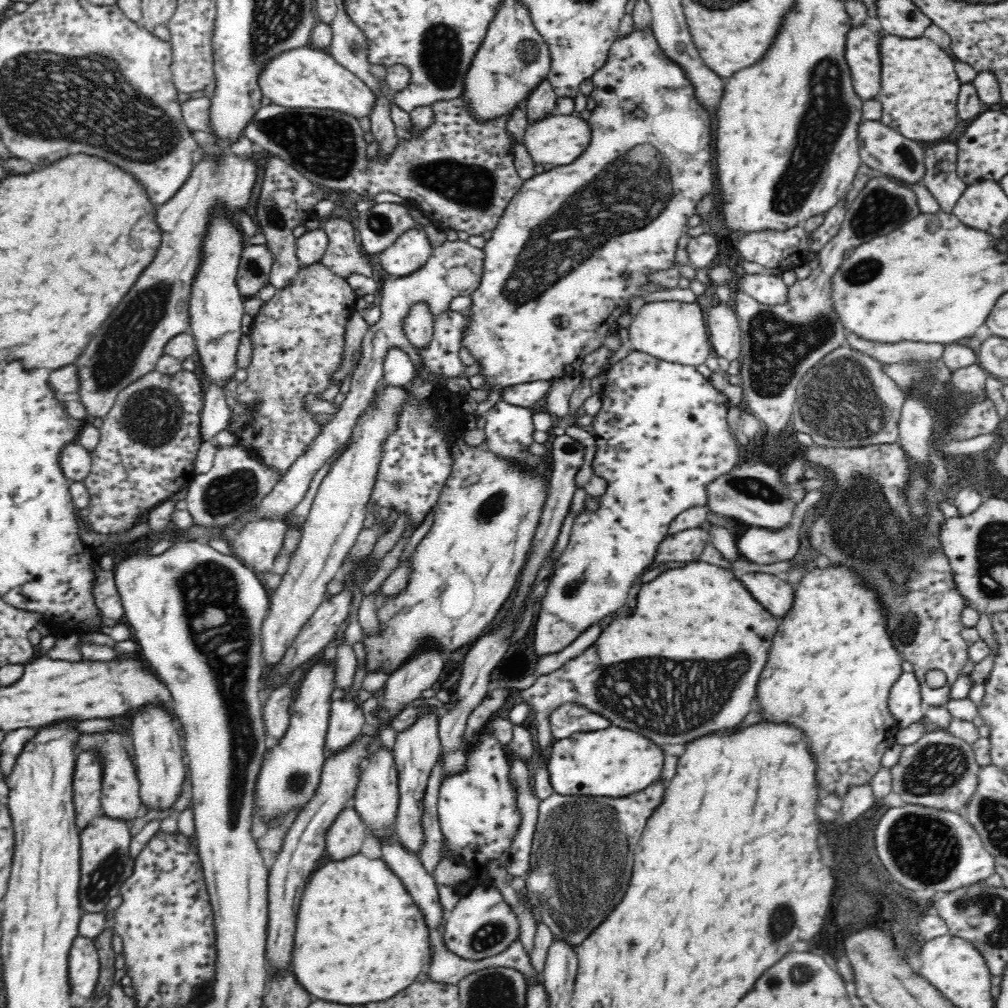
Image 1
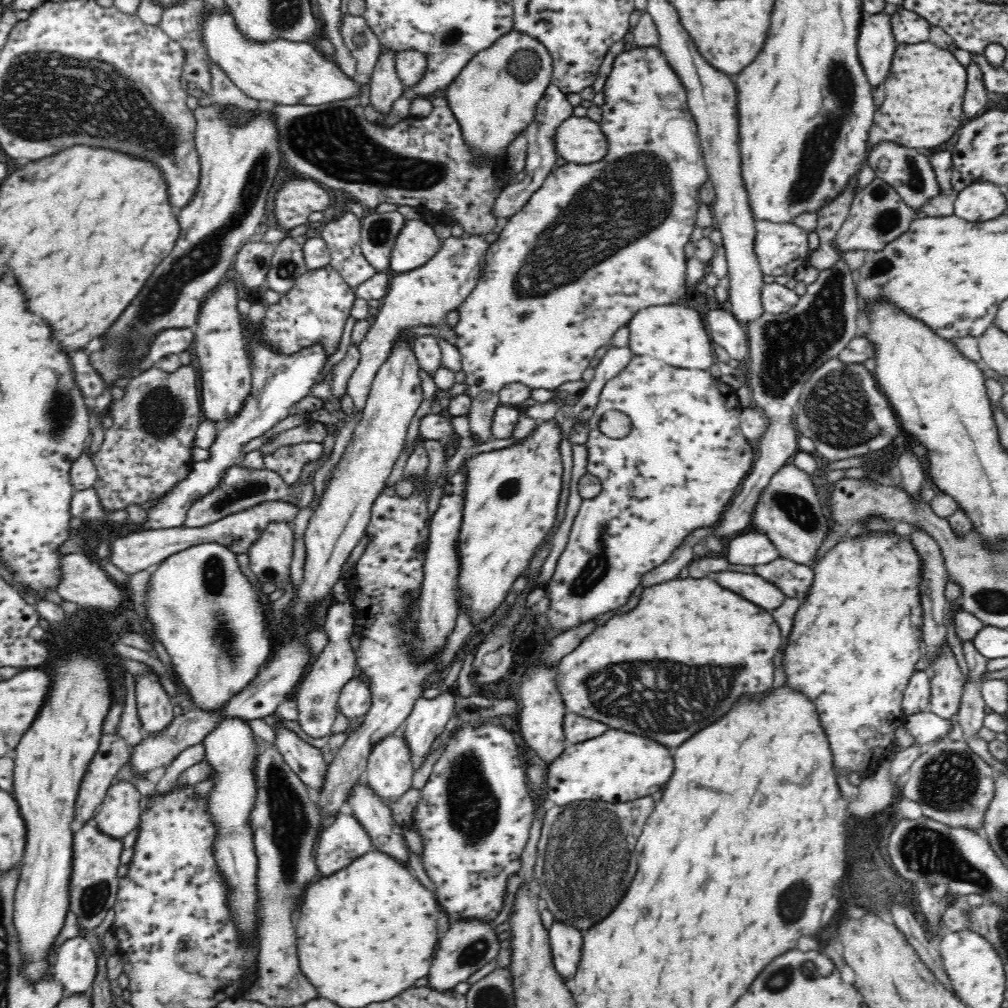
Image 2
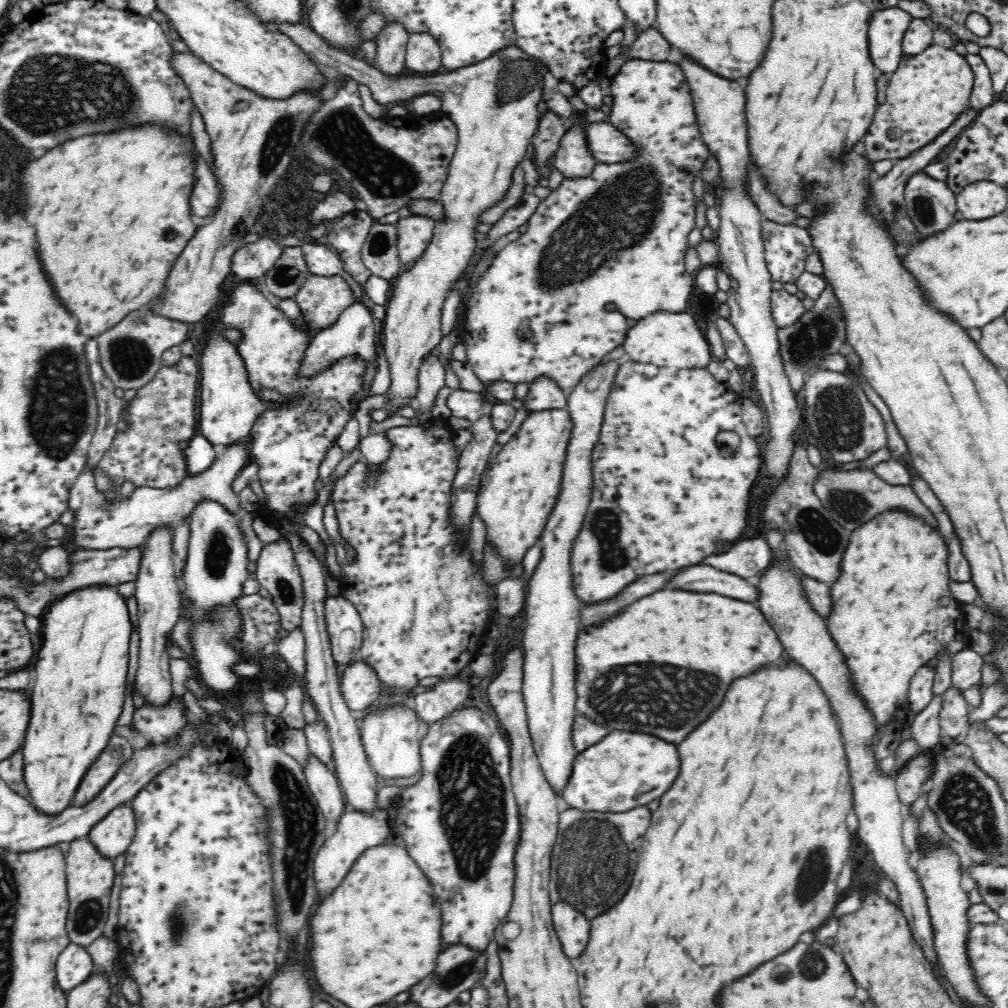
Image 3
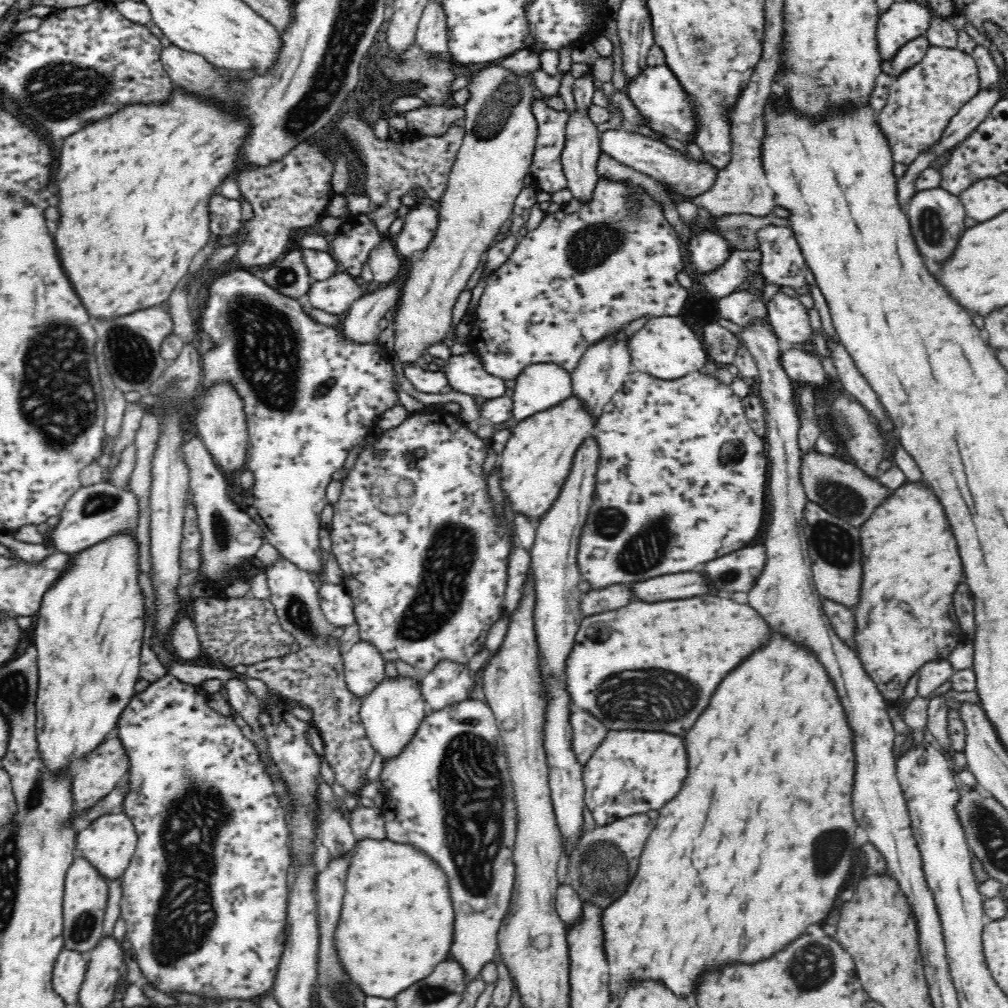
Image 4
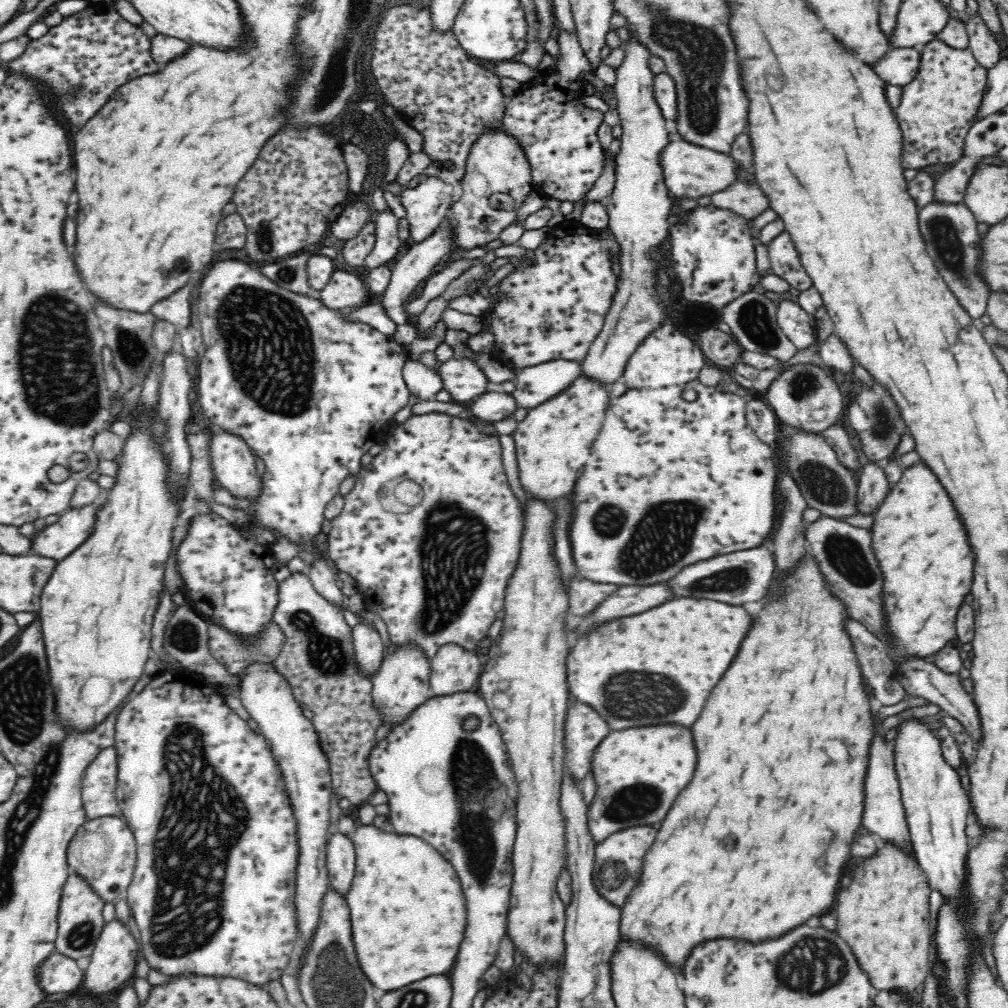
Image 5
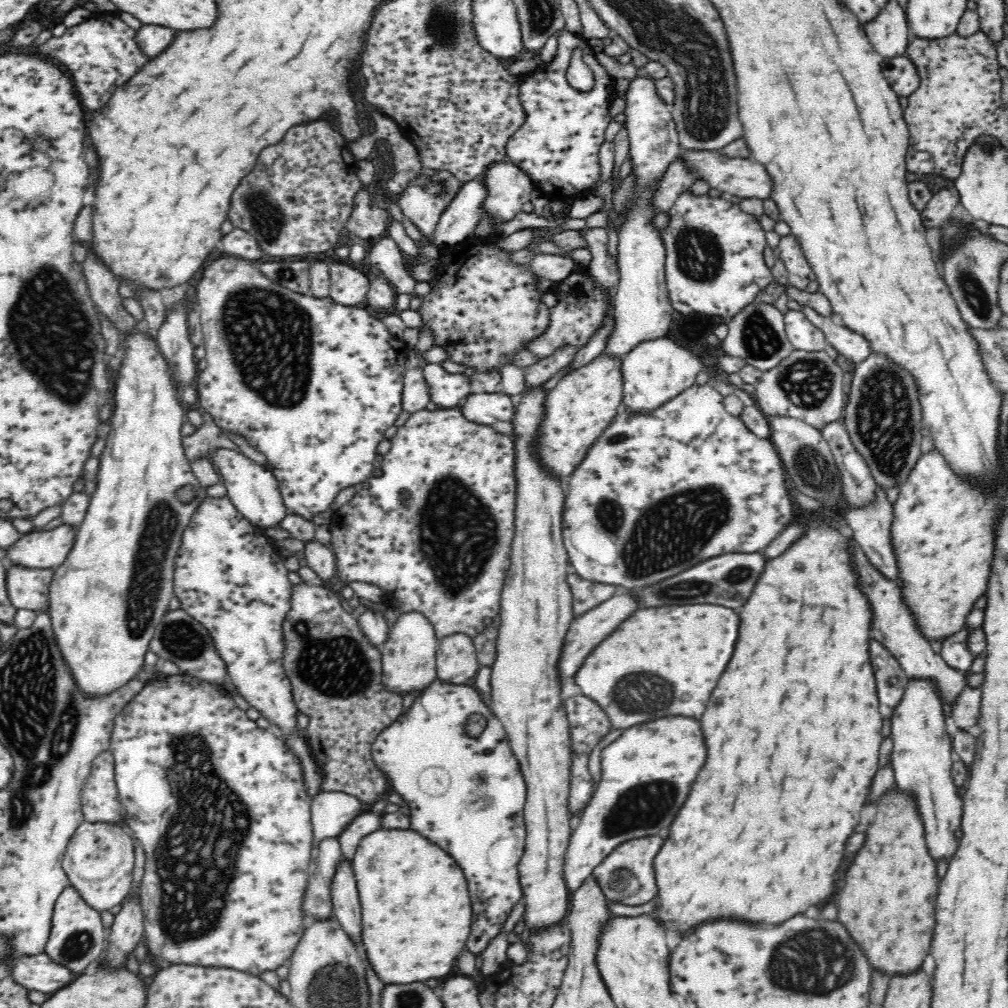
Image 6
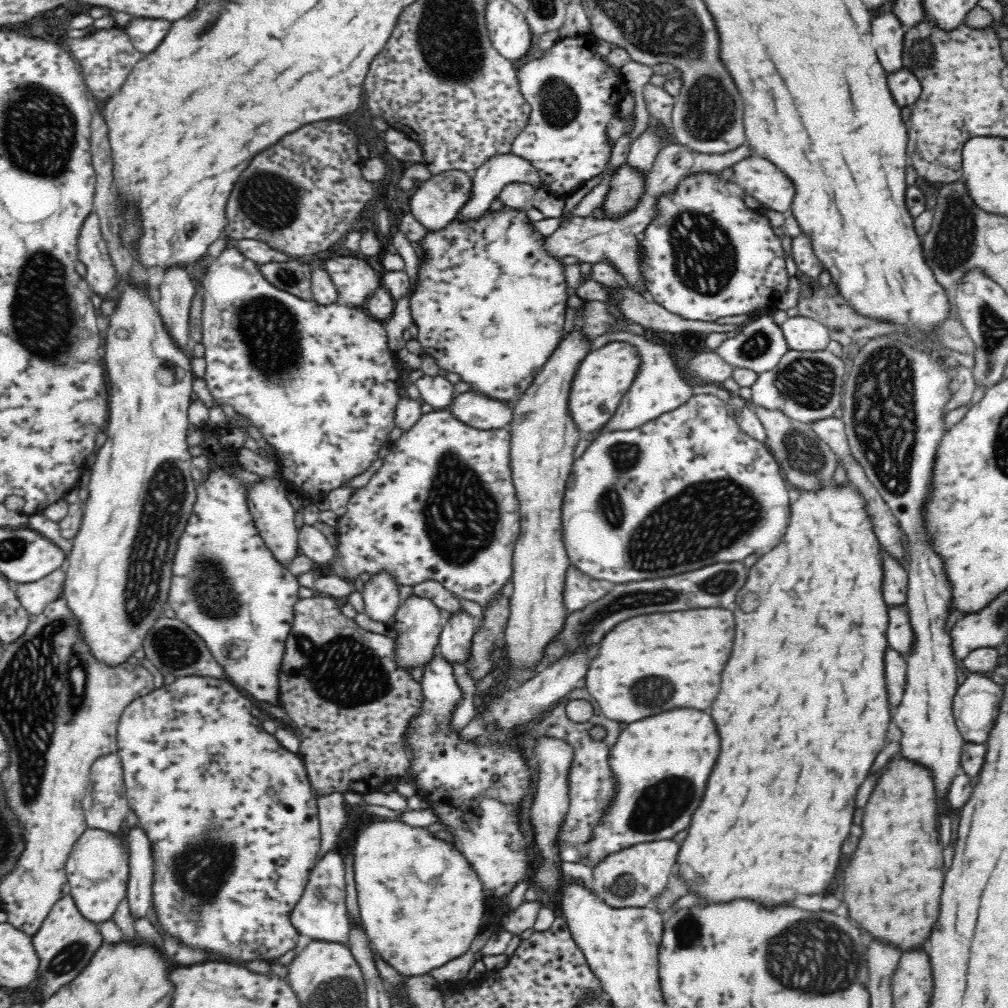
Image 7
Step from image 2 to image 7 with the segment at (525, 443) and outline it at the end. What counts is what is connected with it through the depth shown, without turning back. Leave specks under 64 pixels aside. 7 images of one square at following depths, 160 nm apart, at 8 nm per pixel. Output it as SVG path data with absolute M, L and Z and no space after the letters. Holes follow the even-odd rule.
M613 341L588 353L574 375L569 407L572 418L582 432L596 432L612 418L623 396L634 384L640 368L638 349L632 344Z

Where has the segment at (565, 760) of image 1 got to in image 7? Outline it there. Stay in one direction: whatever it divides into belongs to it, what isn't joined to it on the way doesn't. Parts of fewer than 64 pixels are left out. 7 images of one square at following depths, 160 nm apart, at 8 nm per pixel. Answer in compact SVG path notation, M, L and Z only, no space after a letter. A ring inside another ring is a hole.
M674 708L658 716L648 716L644 720L635 720L620 732L618 742L610 751L610 767L619 784L616 802L609 808L609 813L596 825L593 839L589 842L589 859L584 864L594 867L603 858L635 844L657 840L672 840L678 832L690 826L690 820L700 806L708 776L716 764L720 752L720 736L716 724L708 712L696 708Z

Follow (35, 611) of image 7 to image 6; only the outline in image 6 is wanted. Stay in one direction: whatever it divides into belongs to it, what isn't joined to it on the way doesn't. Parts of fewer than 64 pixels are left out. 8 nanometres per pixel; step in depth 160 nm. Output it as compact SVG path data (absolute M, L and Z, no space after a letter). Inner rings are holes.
M8 567L6 582L12 606L37 612L47 610L54 573L55 569L28 570L24 567Z

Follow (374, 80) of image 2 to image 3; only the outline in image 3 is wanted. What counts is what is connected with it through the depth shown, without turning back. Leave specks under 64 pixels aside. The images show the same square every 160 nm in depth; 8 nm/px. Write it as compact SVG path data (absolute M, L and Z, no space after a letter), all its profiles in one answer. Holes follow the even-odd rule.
M399 20L387 21L378 35L375 65L388 76L398 76L404 70L409 32Z

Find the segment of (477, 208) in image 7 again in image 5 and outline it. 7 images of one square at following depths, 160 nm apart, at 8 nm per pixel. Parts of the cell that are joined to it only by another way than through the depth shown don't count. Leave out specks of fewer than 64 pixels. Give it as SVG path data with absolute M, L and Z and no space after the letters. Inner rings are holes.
M447 217L428 238L425 238L422 242L406 246L400 257L390 266L390 286L388 286L384 295L378 298L378 302L380 302L382 308L386 308L388 316L398 325L409 324L404 312L404 307L410 300L408 296L414 292L414 289L422 280L430 278L435 273L436 268L450 254L450 250L455 243L454 232L453 226L449 224L449 217Z

